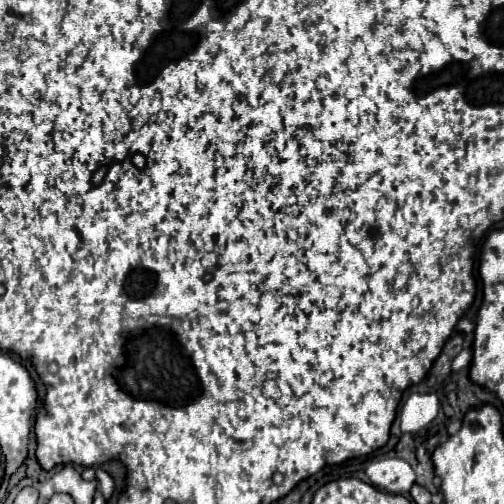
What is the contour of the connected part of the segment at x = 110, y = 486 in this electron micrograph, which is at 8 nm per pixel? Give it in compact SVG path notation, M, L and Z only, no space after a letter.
M96 470L96 480L98 480L98 484L100 484L100 490L102 490L102 494L104 494L104 498L110 498L112 496L112 492L114 492L114 482L112 482L112 478L104 472L104 470Z

